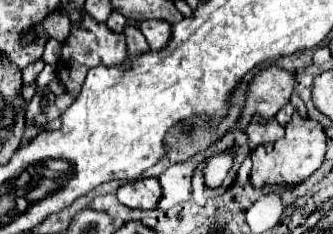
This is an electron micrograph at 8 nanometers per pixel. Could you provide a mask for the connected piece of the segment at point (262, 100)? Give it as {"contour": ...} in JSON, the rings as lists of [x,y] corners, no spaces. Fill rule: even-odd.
{"contour":[[[276,66],[262,68],[250,82],[250,92],[246,96],[246,106],[242,108],[238,126],[244,128],[254,114],[260,114],[264,120],[274,118],[274,114],[290,102],[294,84],[294,72]]]}

